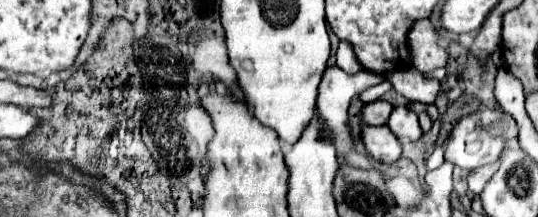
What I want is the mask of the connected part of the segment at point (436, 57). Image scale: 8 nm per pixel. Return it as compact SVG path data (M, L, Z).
M422 19L412 27L408 41L410 41L412 63L418 71L426 73L438 67L446 67L448 49L440 45L440 35L428 19Z

